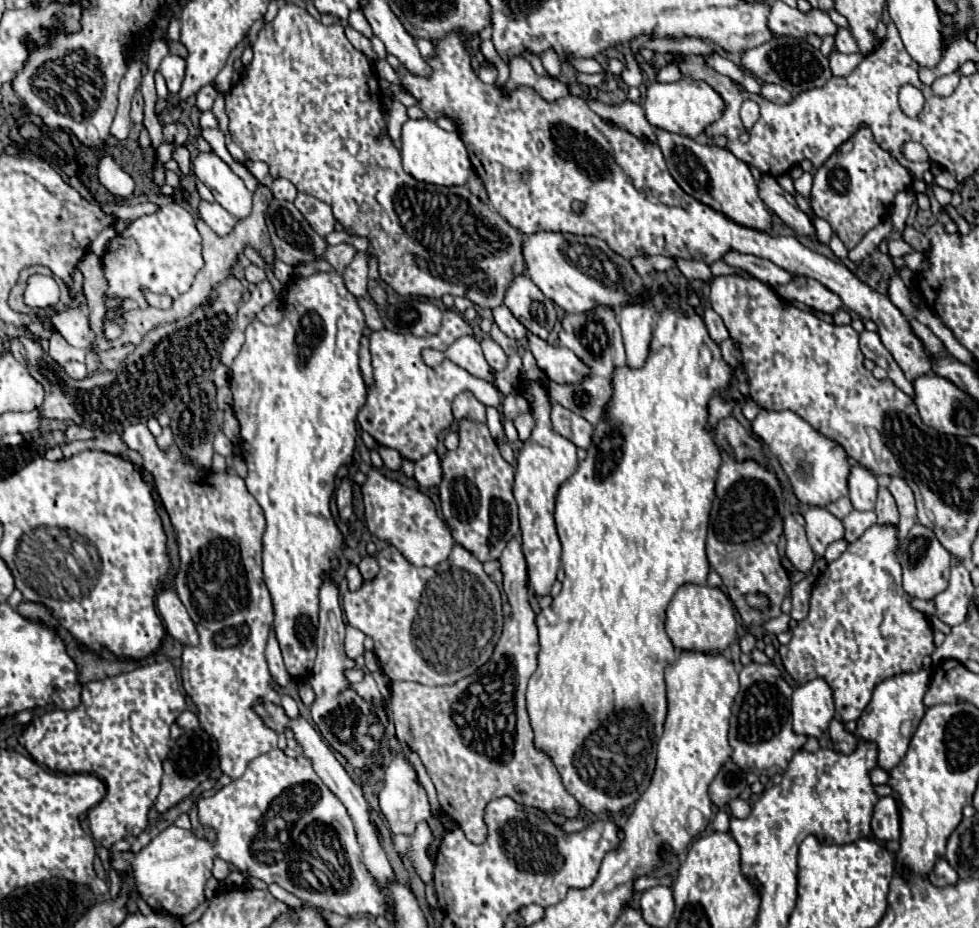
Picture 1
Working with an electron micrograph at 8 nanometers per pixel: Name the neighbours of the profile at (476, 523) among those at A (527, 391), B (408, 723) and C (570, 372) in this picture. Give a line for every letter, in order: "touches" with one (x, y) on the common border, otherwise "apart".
A: touches (516, 502)
B: touches (506, 545)
C: apart

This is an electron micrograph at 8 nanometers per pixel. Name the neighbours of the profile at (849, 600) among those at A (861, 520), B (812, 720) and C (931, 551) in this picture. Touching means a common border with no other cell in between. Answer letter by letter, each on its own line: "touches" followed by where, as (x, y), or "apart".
A: touches (862, 533)
B: touches (828, 686)
C: touches (901, 573)

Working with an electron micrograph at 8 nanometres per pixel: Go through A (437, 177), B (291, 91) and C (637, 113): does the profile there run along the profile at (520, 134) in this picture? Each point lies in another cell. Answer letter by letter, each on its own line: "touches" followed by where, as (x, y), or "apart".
A: touches (462, 142)
B: touches (506, 220)
C: touches (616, 125)

